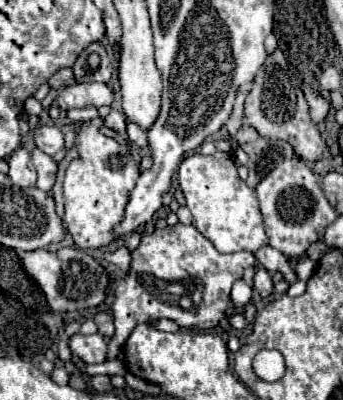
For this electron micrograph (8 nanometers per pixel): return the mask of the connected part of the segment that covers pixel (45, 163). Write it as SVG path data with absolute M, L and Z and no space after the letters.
M39 148L33 150L33 165L37 171L37 187L43 191L51 191L56 180L57 163Z

